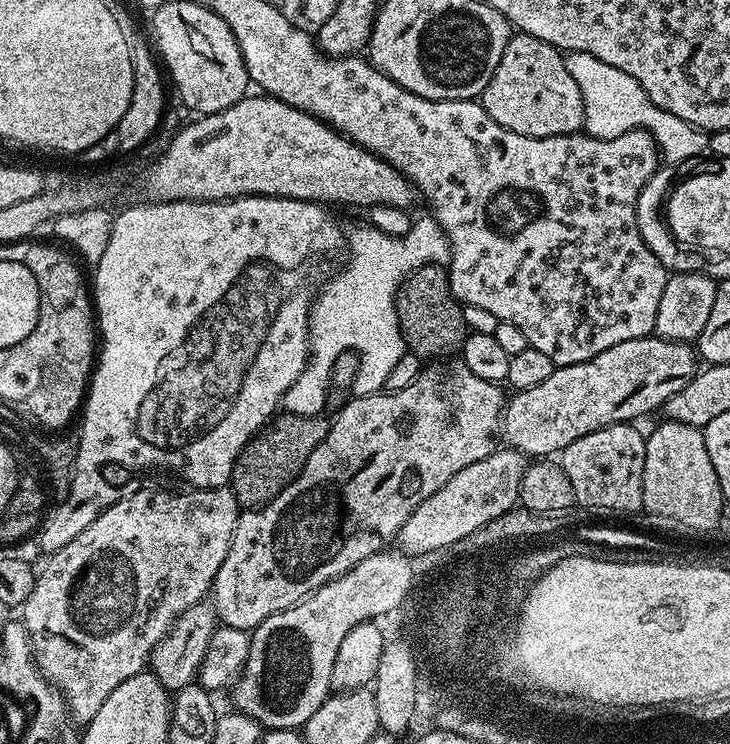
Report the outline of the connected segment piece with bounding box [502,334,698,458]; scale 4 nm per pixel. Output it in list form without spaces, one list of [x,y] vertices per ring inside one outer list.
[[[655,334],[630,342],[618,342],[618,346],[610,346],[610,350],[602,350],[602,354],[586,362],[559,365],[554,374],[546,378],[546,382],[530,386],[530,390],[513,393],[505,405],[502,432],[503,435],[506,434],[506,442],[528,458],[548,458],[563,452],[566,446],[570,446],[570,442],[594,430],[602,430],[611,424],[636,422],[639,421],[639,416],[644,416],[655,408],[656,411],[663,409],[664,403],[678,394],[678,390],[682,390],[682,386],[697,371],[698,353],[691,343],[664,340]]]

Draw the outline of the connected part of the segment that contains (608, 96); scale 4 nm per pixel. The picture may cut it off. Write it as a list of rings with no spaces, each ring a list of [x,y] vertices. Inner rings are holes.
[[[585,52],[567,53],[564,61],[566,70],[570,70],[574,82],[578,82],[578,90],[582,90],[583,131],[587,135],[609,140],[618,138],[618,134],[641,128],[655,138],[660,155],[668,164],[695,160],[708,152],[709,133],[702,128],[695,128],[690,122],[682,122],[682,118],[674,118],[674,114],[670,114],[670,110],[662,110],[662,106],[654,106],[646,90],[642,90],[642,86],[638,86],[638,82],[634,82],[630,74],[614,66],[606,66],[602,58],[594,58],[594,54]]]

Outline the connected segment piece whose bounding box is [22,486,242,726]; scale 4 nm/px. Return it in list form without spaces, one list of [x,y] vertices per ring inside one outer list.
[[[230,487],[223,488],[201,488],[199,490],[187,490],[188,492],[136,492],[133,496],[124,496],[117,504],[105,507],[74,538],[74,542],[66,542],[62,550],[51,553],[44,564],[44,569],[39,569],[34,588],[30,596],[26,598],[22,605],[22,623],[24,629],[28,631],[28,641],[32,643],[32,658],[36,662],[36,668],[41,676],[49,684],[63,694],[64,700],[68,703],[68,714],[77,725],[87,726],[98,714],[102,702],[110,698],[112,691],[117,686],[122,686],[126,678],[134,678],[134,674],[145,671],[149,667],[150,657],[154,646],[158,644],[164,635],[167,635],[171,626],[179,616],[190,606],[201,603],[211,593],[212,583],[230,550],[232,541],[232,531],[238,522],[242,509],[235,502],[235,496]]]

